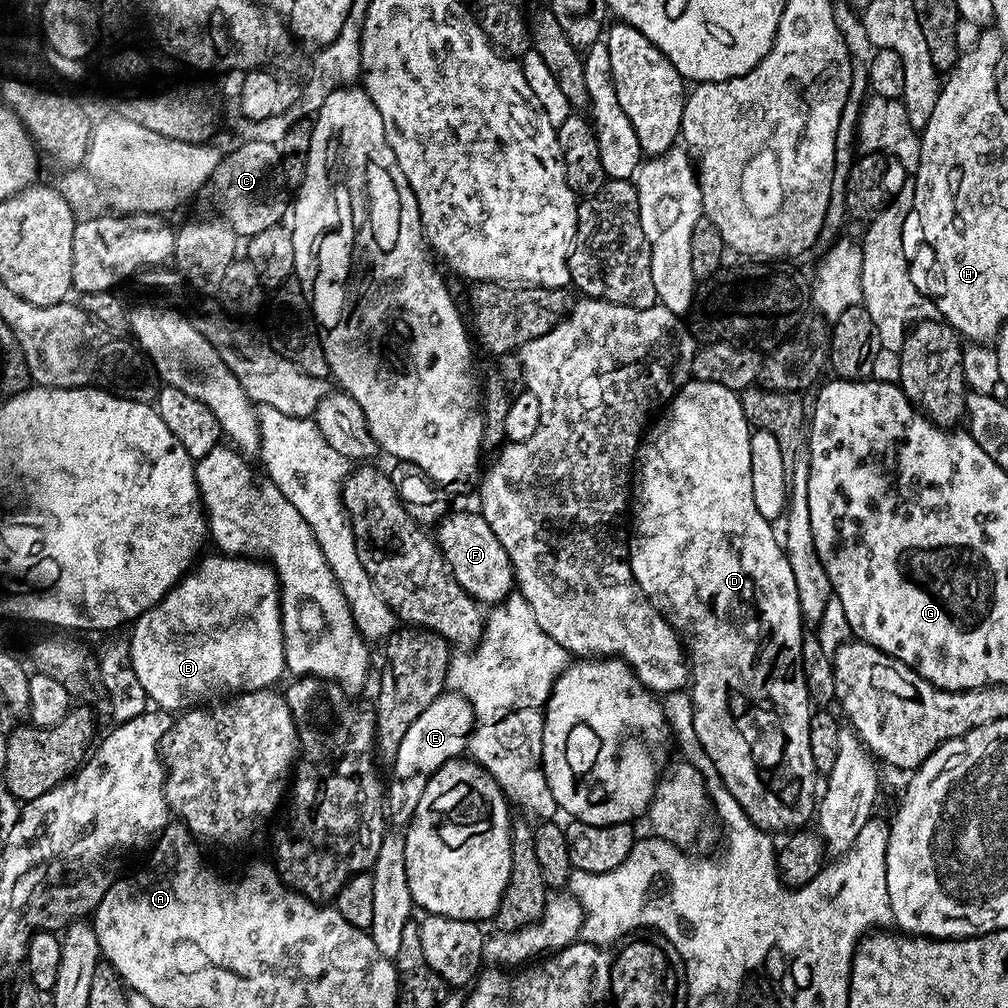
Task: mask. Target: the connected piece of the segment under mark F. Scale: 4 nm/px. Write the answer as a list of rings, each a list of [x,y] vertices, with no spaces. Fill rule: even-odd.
[[[449,511],[444,519],[435,525],[434,539],[440,545],[440,552],[458,586],[462,586],[462,590],[470,593],[481,605],[495,606],[513,595],[514,573],[510,558],[502,542],[498,542],[498,538],[487,525],[486,518],[481,516],[479,511]]]

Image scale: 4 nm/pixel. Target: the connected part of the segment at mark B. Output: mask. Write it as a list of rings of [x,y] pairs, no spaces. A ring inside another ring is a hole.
[[[205,555],[175,588],[153,608],[143,612],[130,628],[132,660],[138,682],[147,699],[169,714],[179,714],[241,692],[271,689],[275,685],[272,683],[286,672],[280,580],[275,568],[260,558],[215,555]]]

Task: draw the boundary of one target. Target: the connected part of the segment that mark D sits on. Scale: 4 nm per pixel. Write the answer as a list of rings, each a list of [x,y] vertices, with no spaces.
[[[689,379],[688,383],[683,384],[680,391],[671,399],[670,408],[672,408],[672,413],[662,417],[653,428],[651,425],[640,441],[638,463],[634,468],[635,475],[636,472],[640,475],[640,489],[637,492],[635,489],[634,507],[630,512],[632,532],[630,528],[628,565],[648,601],[668,620],[670,626],[683,641],[687,658],[690,661],[690,695],[694,714],[694,730],[704,748],[704,753],[716,768],[716,775],[724,783],[726,790],[734,794],[738,806],[746,810],[750,822],[754,822],[763,832],[784,834],[789,830],[800,830],[807,825],[804,824],[807,820],[813,819],[818,808],[818,784],[816,788],[818,773],[814,766],[814,759],[811,757],[810,739],[807,734],[813,709],[808,699],[806,678],[802,674],[802,642],[805,629],[800,628],[802,613],[798,602],[798,590],[794,582],[794,570],[790,570],[788,554],[778,539],[777,529],[775,532],[772,529],[775,527],[766,518],[762,518],[762,514],[758,514],[754,506],[754,486],[750,486],[750,470],[752,469],[750,425],[744,416],[739,395],[718,382]]]

